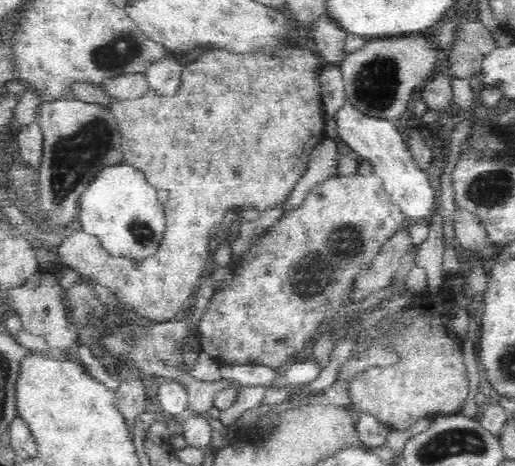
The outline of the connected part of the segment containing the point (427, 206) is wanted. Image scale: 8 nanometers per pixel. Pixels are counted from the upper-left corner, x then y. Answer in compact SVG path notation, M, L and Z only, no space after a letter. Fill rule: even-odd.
M348 101L337 112L335 120L338 126L338 140L347 143L352 151L371 162L373 174L383 182L383 190L407 220L431 219L437 210L434 175L418 168L413 155L407 151L394 121L366 116Z

